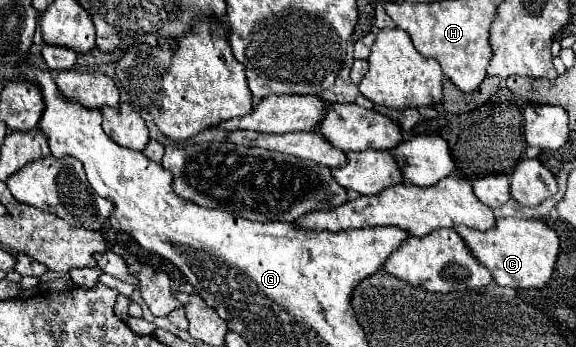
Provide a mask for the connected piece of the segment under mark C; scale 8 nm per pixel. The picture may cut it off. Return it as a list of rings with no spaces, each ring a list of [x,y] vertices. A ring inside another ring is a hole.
[[[497,218],[495,226],[485,232],[479,232],[467,226],[457,226],[455,232],[461,236],[469,252],[475,256],[475,260],[481,262],[485,268],[489,268],[493,280],[499,286],[511,286],[515,290],[543,288],[551,280],[551,274],[559,256],[559,238],[555,230],[551,230],[543,220]]]

